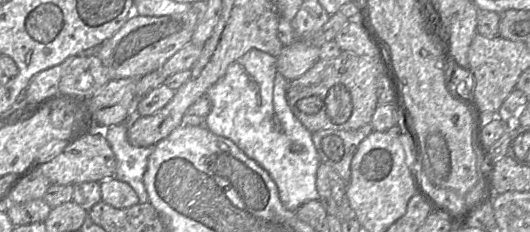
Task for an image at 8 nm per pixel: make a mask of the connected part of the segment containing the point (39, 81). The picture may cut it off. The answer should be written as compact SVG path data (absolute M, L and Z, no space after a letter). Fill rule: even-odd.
M76 55L69 56L59 65L45 69L33 76L24 91L29 103L27 107L39 105L45 100L52 98L52 94L59 91L59 81L62 77L62 71L70 65L75 57Z

